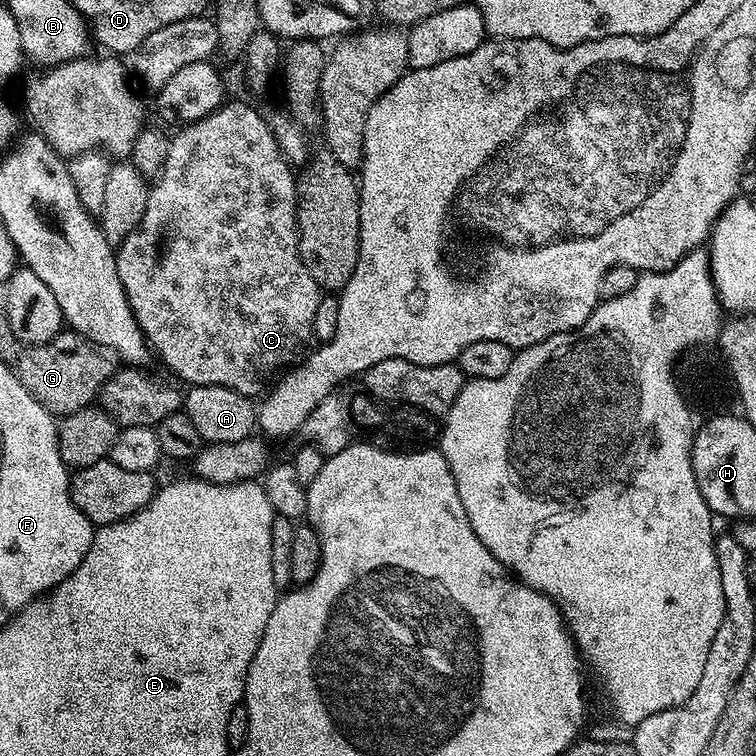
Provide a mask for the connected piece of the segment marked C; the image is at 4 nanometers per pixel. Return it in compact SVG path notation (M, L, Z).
M225 103L197 124L181 127L177 132L180 133L171 137L166 162L160 167L159 176L148 189L146 214L142 214L142 222L138 222L134 231L115 249L118 278L122 282L122 290L126 294L130 310L148 340L149 349L155 355L156 352L160 355L161 362L178 379L185 380L185 385L188 386L226 386L252 398L255 397L255 392L263 393L277 373L295 365L305 355L309 347L308 339L311 341L316 331L316 315L322 290L318 282L310 278L310 270L306 270L300 257L302 229L298 223L298 180L294 172L292 176L293 165L280 150L277 133L272 133L263 114L248 104Z

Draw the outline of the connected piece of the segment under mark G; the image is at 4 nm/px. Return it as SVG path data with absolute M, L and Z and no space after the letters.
M73 331L72 366L68 346L47 348L44 344L33 344L25 347L23 351L20 361L14 364L14 371L20 377L22 386L26 386L32 397L56 418L63 418L89 407L99 397L101 388L114 373L113 361L92 341Z

